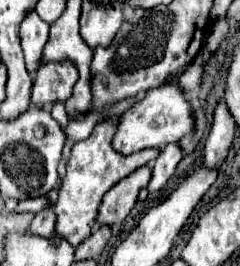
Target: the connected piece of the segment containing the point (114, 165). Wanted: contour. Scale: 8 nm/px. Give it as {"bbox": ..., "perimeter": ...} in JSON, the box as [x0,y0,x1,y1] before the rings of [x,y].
{"bbox":[54,118,160,248],"perimeter":[[[106,118],[94,126],[92,134],[86,140],[80,140],[72,146],[66,176],[62,180],[60,196],[56,200],[54,210],[58,216],[56,234],[60,234],[60,238],[68,238],[68,242],[72,242],[74,248],[80,246],[92,234],[92,228],[98,220],[98,210],[100,210],[100,202],[102,202],[104,194],[114,184],[118,184],[124,176],[128,176],[136,168],[148,164],[150,160],[156,158],[156,154],[160,154],[158,148],[146,148],[146,150],[140,150],[140,152],[128,154],[128,156],[116,152],[112,146],[116,126],[118,126],[118,118]]]}

